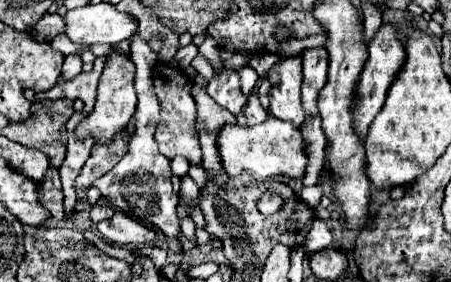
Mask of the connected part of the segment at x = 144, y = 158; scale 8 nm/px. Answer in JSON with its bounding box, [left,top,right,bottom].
[92,33,180,237]

